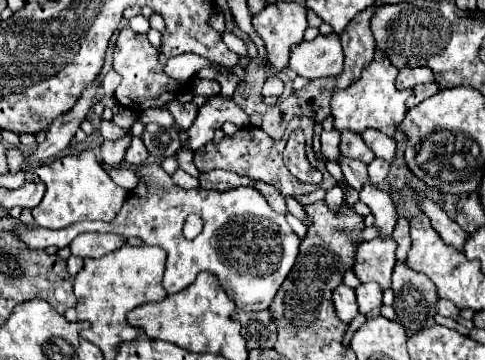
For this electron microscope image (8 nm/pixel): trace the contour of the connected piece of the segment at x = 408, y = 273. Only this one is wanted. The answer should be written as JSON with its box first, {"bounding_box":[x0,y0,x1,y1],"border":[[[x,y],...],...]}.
{"bounding_box":[392,263,436,333],"border":[[[396,263],[392,275],[394,289],[394,309],[398,323],[404,325],[410,333],[416,333],[424,327],[434,327],[436,321],[436,285],[424,275],[406,267],[406,263]]]}

